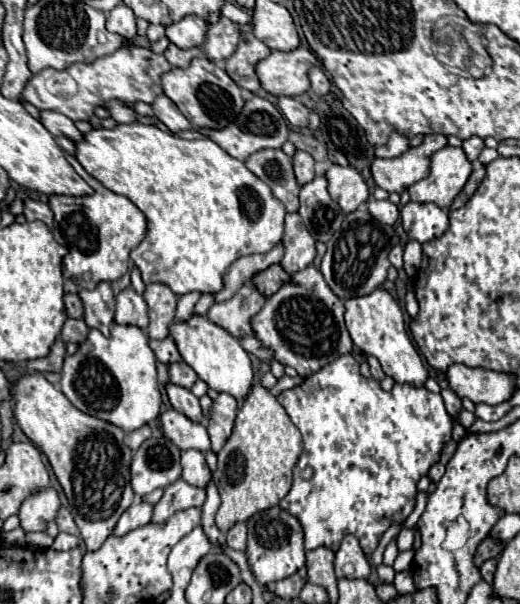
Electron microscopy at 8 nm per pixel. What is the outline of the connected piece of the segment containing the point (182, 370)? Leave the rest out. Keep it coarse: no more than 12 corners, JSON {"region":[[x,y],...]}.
{"region":[[183,361],[169,365],[169,381],[191,389],[197,373]]}

